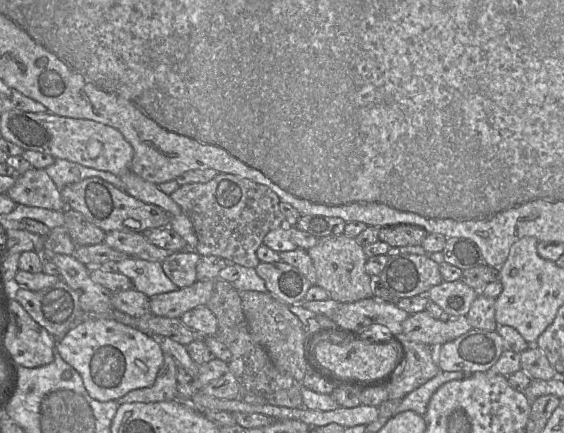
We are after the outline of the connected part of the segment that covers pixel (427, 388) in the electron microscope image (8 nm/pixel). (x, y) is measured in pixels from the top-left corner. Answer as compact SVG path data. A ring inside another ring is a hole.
M441 371L432 379L407 394L395 409L395 414L412 410L419 415L424 416L427 411L428 403L432 395L443 384L452 380L461 380L473 373L464 373L462 371Z

